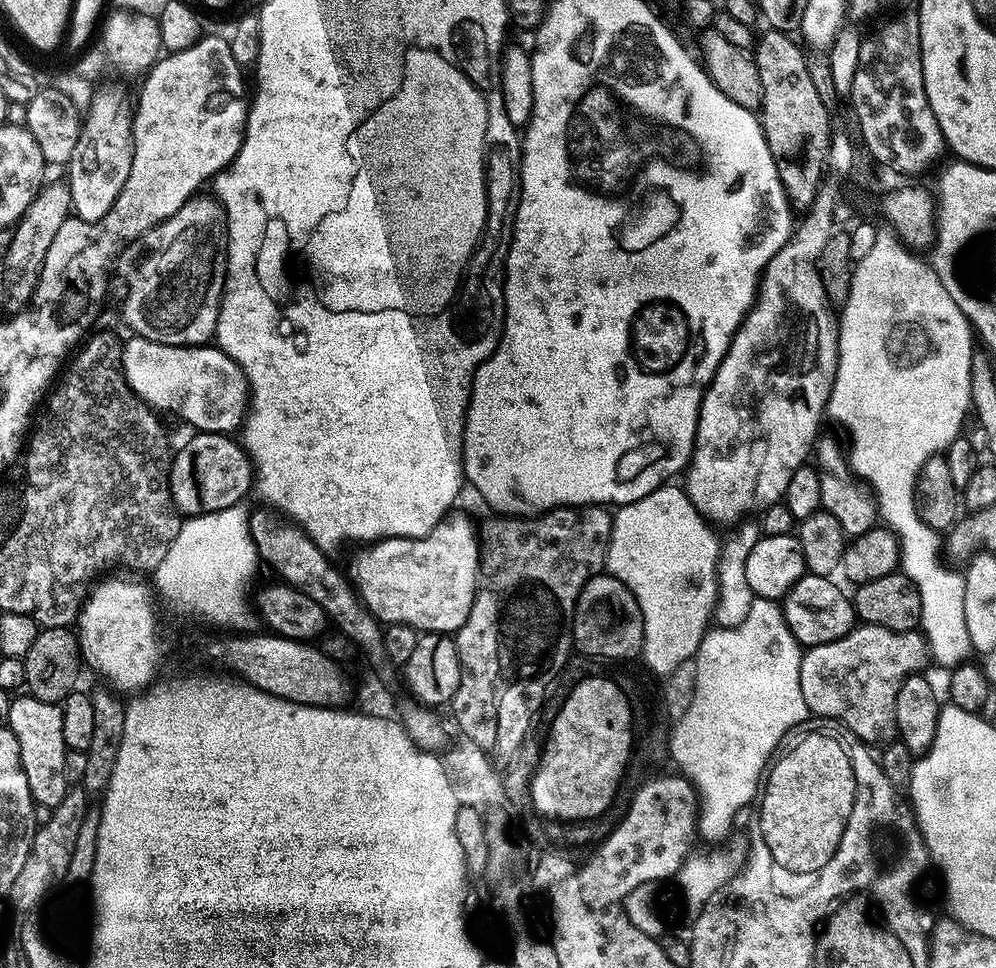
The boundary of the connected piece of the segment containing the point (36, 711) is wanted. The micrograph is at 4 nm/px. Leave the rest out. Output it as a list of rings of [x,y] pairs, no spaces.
[[[27,694],[16,696],[10,706],[7,728],[18,738],[18,750],[26,782],[33,801],[41,809],[51,810],[66,798],[70,784],[66,780],[65,757],[68,747],[62,738],[62,710],[60,704],[42,702]]]

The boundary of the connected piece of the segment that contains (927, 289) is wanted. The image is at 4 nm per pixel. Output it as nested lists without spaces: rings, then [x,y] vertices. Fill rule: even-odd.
[[[891,230],[877,231],[874,246],[866,254],[866,258],[855,261],[852,269],[852,281],[850,282],[850,290],[846,302],[842,306],[839,313],[840,321],[840,357],[838,358],[838,366],[836,367],[836,377],[834,378],[834,386],[832,393],[828,399],[826,409],[829,417],[848,427],[848,432],[852,435],[852,460],[850,459],[851,469],[861,479],[868,478],[873,484],[872,488],[877,498],[878,516],[887,527],[896,533],[900,542],[900,568],[905,576],[908,576],[914,582],[914,586],[918,590],[918,594],[922,598],[922,614],[920,615],[920,628],[928,642],[928,649],[931,657],[941,664],[945,670],[960,667],[969,659],[968,655],[973,655],[974,649],[971,644],[970,633],[966,628],[965,615],[965,595],[966,586],[964,585],[964,576],[958,571],[951,572],[950,569],[940,564],[940,552],[942,556],[942,536],[939,531],[932,529],[922,522],[922,518],[916,513],[916,480],[919,478],[923,464],[929,457],[941,453],[947,449],[949,444],[953,444],[957,436],[961,435],[964,424],[964,415],[969,415],[972,406],[972,395],[970,394],[970,366],[972,365],[972,353],[974,351],[974,329],[968,320],[962,314],[962,310],[958,310],[958,306],[954,302],[954,298],[950,298],[950,294],[946,294],[946,286],[942,286],[942,278],[938,278],[938,274],[932,268],[931,263],[927,259],[919,260],[915,251],[905,248],[903,240]]]

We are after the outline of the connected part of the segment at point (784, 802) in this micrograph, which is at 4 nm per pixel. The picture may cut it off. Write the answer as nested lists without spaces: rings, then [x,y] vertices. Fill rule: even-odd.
[[[809,737],[808,741],[790,754],[770,779],[768,800],[759,803],[760,820],[758,827],[764,832],[766,846],[770,846],[773,861],[792,860],[796,868],[805,868],[808,874],[815,874],[826,866],[830,856],[833,856],[842,842],[842,834],[848,825],[850,814],[856,805],[856,779],[850,758],[846,751],[823,737]]]

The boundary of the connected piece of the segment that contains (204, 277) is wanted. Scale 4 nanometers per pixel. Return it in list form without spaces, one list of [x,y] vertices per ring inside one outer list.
[[[204,195],[193,196],[170,218],[144,233],[142,242],[120,253],[118,272],[120,268],[124,279],[124,320],[129,333],[154,342],[185,346],[204,346],[215,337],[222,281],[228,267],[228,219],[219,199]]]

